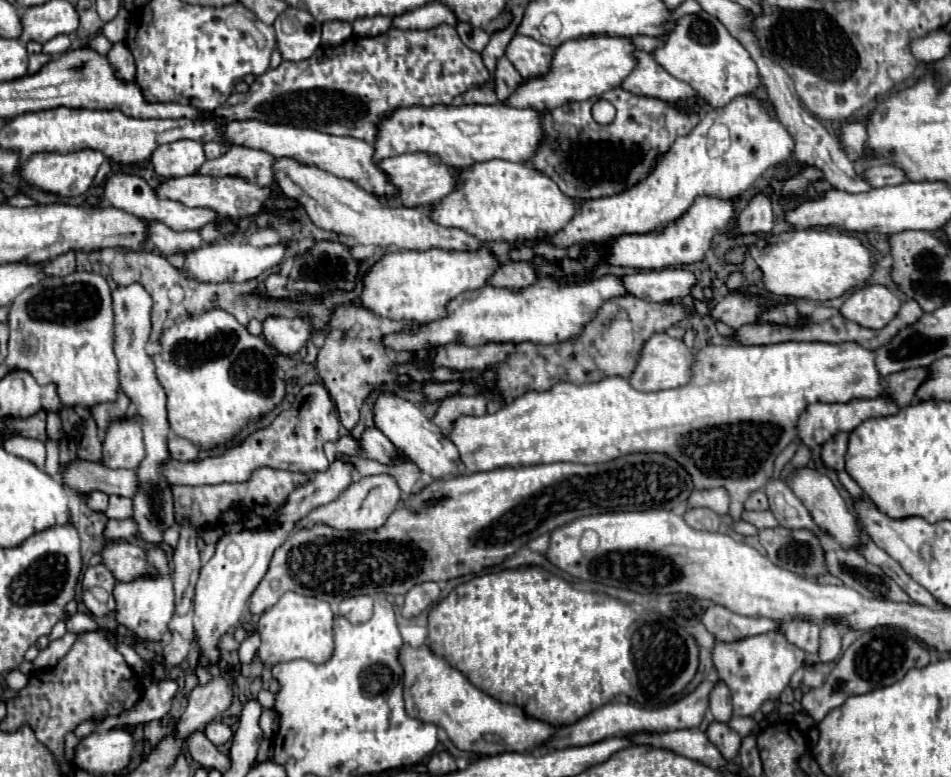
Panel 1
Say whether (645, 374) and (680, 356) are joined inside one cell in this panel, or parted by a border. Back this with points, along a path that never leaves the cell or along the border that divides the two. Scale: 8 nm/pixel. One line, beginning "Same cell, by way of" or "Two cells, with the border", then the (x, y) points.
Same cell, by way of (677, 373)

